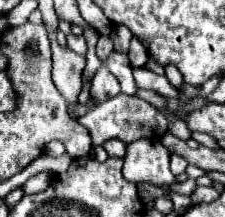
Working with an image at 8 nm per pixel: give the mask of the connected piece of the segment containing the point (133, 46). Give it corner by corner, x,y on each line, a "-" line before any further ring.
132,41
130,43
130,51
128,51
128,57
130,57
130,65
132,67
142,67
142,65
146,65
146,51
142,49
142,45
140,45
140,41

